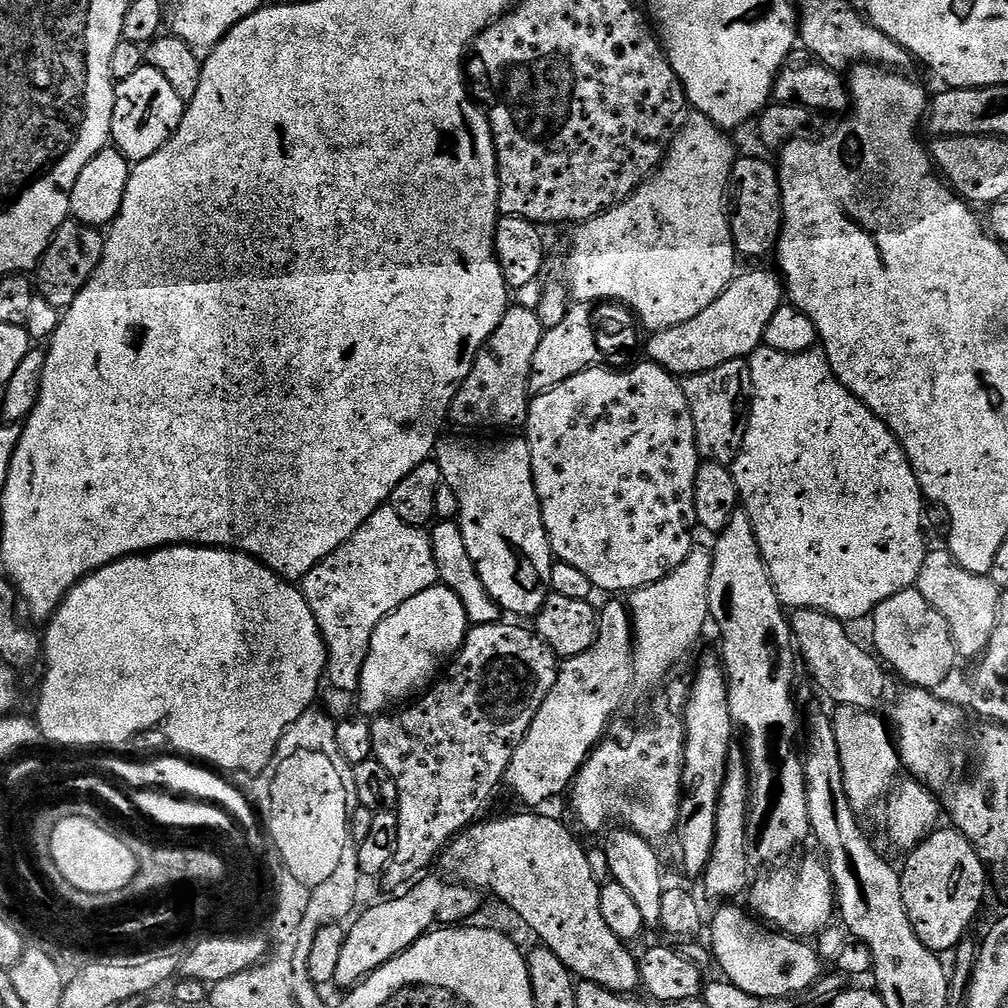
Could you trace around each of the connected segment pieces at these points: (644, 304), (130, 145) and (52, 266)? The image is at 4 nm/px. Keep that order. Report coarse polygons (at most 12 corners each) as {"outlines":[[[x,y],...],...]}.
{"outlines":[[[693,111],[664,163],[568,248],[576,302],[649,333],[737,275],[738,151]],[[143,66],[116,84],[111,143],[158,154],[186,101]],[[67,219],[34,272],[65,309],[102,262],[105,233]]]}

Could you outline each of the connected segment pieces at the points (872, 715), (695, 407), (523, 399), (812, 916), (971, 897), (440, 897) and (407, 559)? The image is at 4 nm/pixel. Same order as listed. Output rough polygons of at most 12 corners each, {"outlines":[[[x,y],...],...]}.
{"outlines":[[[834,712],[846,794],[883,801],[902,765],[876,712]],[[747,359],[683,377],[701,461],[732,465],[748,429]],[[509,307],[478,350],[451,423],[528,423],[530,366],[545,328]],[[825,861],[765,871],[747,893],[773,929],[812,938],[838,912]],[[951,826],[907,853],[902,902],[929,950],[951,953],[988,888]],[[428,879],[351,921],[335,987],[355,988],[481,893]],[[378,509],[304,576],[327,683],[374,630],[437,587],[431,535]]]}

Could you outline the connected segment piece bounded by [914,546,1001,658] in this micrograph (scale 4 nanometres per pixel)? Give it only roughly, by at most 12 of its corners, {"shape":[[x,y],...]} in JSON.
{"shape":[[947,547],[915,591],[946,618],[957,657],[983,657],[1001,593]]}

